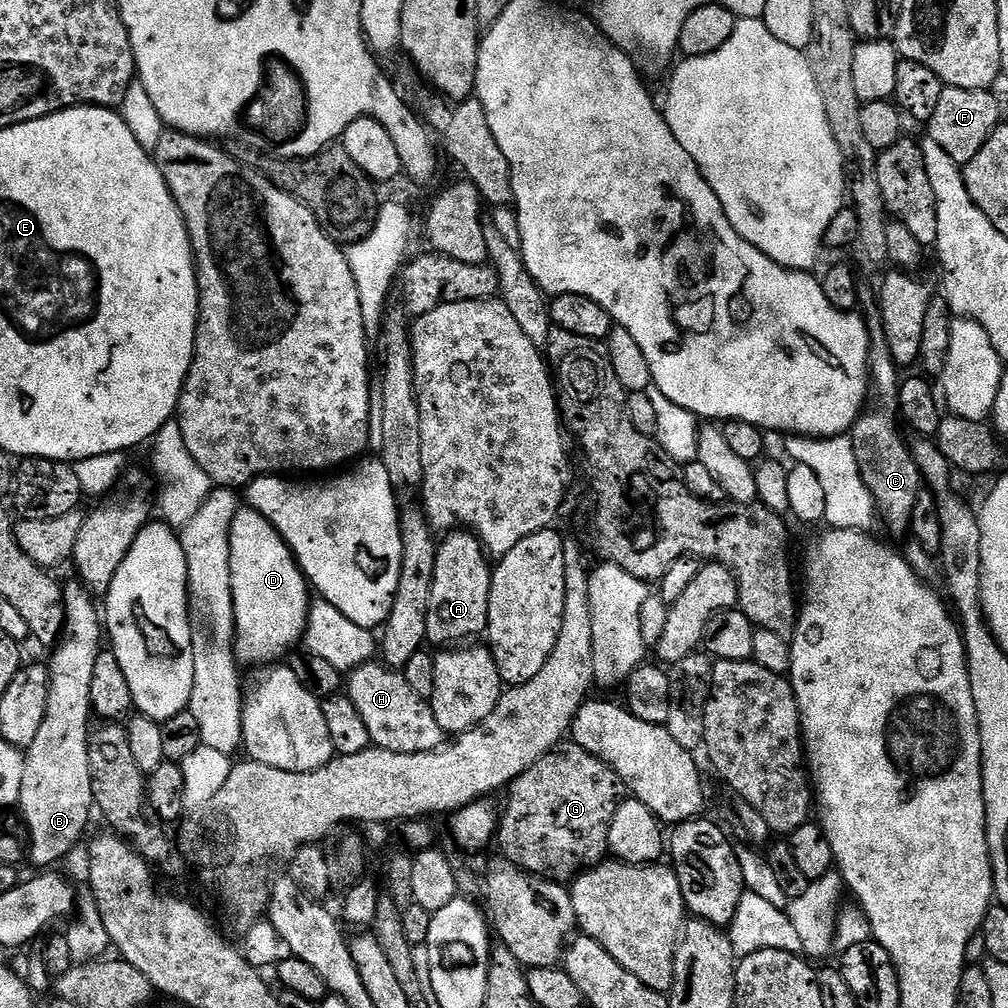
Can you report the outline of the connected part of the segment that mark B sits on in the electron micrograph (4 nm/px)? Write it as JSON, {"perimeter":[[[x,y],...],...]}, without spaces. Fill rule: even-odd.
{"perimeter":[[[80,582],[74,584],[63,585],[64,589],[64,634],[62,639],[51,649],[52,660],[47,661],[48,677],[50,678],[50,698],[46,702],[46,718],[42,718],[42,726],[38,730],[38,734],[34,738],[34,742],[30,742],[30,746],[24,752],[24,769],[22,770],[22,790],[20,791],[20,803],[18,811],[24,815],[24,824],[28,827],[28,840],[26,844],[26,856],[29,861],[33,860],[37,864],[37,869],[48,870],[51,864],[59,862],[63,856],[68,856],[72,852],[72,847],[79,842],[84,836],[84,831],[88,828],[88,819],[91,818],[92,812],[94,813],[94,805],[92,803],[92,775],[90,774],[90,754],[88,753],[88,734],[90,731],[90,723],[88,719],[93,719],[94,713],[92,711],[91,702],[91,683],[93,681],[94,664],[102,651],[100,645],[100,636],[102,640],[102,612],[95,604],[92,592]]]}

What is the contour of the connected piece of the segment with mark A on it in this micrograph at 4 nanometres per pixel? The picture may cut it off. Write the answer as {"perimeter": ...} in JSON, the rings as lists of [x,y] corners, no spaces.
{"perimeter":[[[453,530],[439,541],[434,566],[434,586],[430,586],[430,606],[426,614],[427,643],[436,646],[456,646],[468,642],[471,636],[485,631],[488,626],[490,586],[493,565],[472,530]]]}

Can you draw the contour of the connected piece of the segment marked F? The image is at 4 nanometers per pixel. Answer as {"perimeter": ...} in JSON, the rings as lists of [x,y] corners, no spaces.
{"perimeter":[[[945,86],[938,107],[934,109],[934,118],[926,122],[927,139],[938,142],[938,146],[942,146],[942,150],[946,150],[946,154],[950,154],[956,164],[968,164],[970,158],[974,158],[974,154],[982,150],[986,138],[990,138],[990,134],[1002,123],[1000,104],[994,93],[987,88],[962,90]]]}

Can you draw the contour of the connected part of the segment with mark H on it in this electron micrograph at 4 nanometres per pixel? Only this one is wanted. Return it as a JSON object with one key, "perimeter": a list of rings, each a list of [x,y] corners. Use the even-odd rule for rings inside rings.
{"perimeter":[[[383,662],[353,668],[346,676],[346,694],[361,714],[375,747],[398,754],[418,754],[432,752],[445,743],[446,733],[438,726],[431,703],[407,685],[403,671],[389,668]]]}

